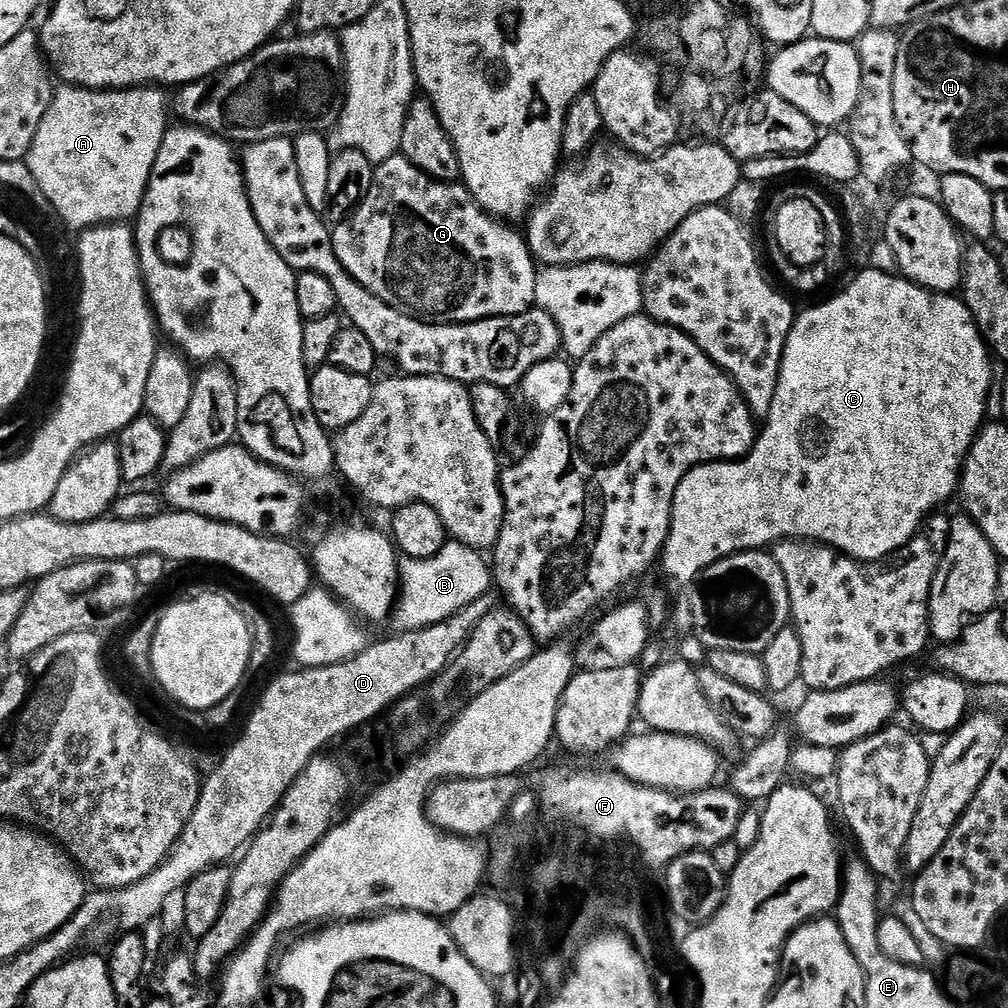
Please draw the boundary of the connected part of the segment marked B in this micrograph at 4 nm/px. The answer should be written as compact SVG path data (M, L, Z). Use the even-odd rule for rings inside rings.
M449 542L434 554L434 558L421 560L399 561L400 578L398 581L398 595L394 609L396 628L401 632L413 632L419 628L429 628L470 606L478 598L489 595L494 584L494 572L483 560L477 549Z

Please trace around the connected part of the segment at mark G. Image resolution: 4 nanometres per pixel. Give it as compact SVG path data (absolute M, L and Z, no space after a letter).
M399 154L391 156L386 162L375 165L370 190L366 198L358 206L358 210L350 218L343 220L341 224L331 229L332 249L338 254L338 262L346 266L346 270L359 282L370 294L382 298L394 310L398 310L407 316L413 316L415 320L427 320L429 324L472 324L476 320L489 320L495 316L517 316L527 312L536 302L536 273L537 261L534 259L528 241L520 236L507 223L501 222L497 217L488 215L477 204L476 199L468 193L463 183L447 184L441 180L430 178L418 170L407 158Z

